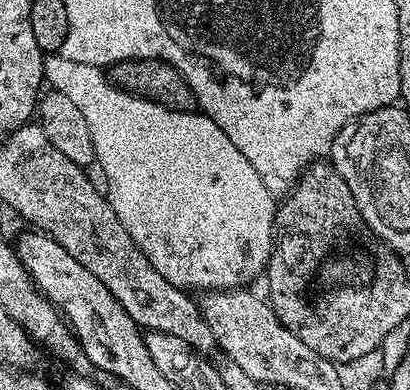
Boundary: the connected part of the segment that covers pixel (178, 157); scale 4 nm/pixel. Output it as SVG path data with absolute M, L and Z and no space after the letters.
M50 54L45 57L42 75L45 83L53 91L68 94L68 98L72 98L72 102L80 109L80 114L84 114L84 122L88 122L88 130L92 134L92 146L97 167L102 167L102 172L106 175L104 195L109 200L112 210L116 210L116 218L120 218L120 222L124 222L124 230L128 230L128 234L132 234L132 242L136 242L136 246L140 246L143 254L150 259L150 265L165 280L183 290L194 290L190 288L229 290L249 285L249 280L254 280L257 276L259 279L265 273L266 265L270 263L270 252L278 249L283 234L280 223L274 221L274 213L282 214L286 204L293 199L294 193L301 188L302 176L291 180L290 185L287 185L286 189L282 189L282 192L270 192L268 186L264 186L264 182L260 182L260 174L256 174L252 162L248 162L248 158L244 158L244 154L240 154L240 150L236 150L232 138L228 138L228 134L224 134L224 130L220 130L220 126L216 126L216 122L212 122L210 116L198 110L177 112L171 108L160 106L156 102L142 100L139 96L130 96L110 83L109 75L96 66L84 66L84 62L72 62L72 58L64 58L60 54Z

